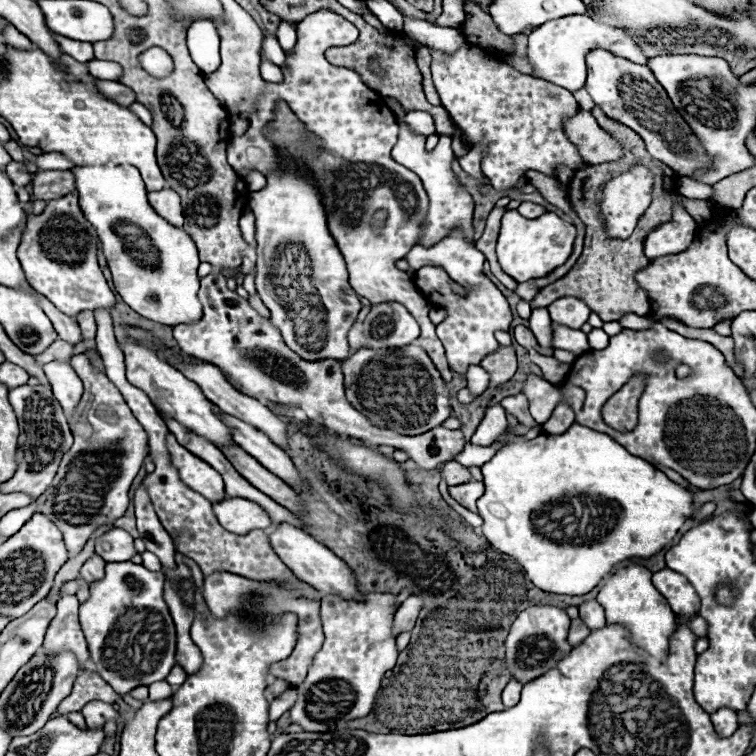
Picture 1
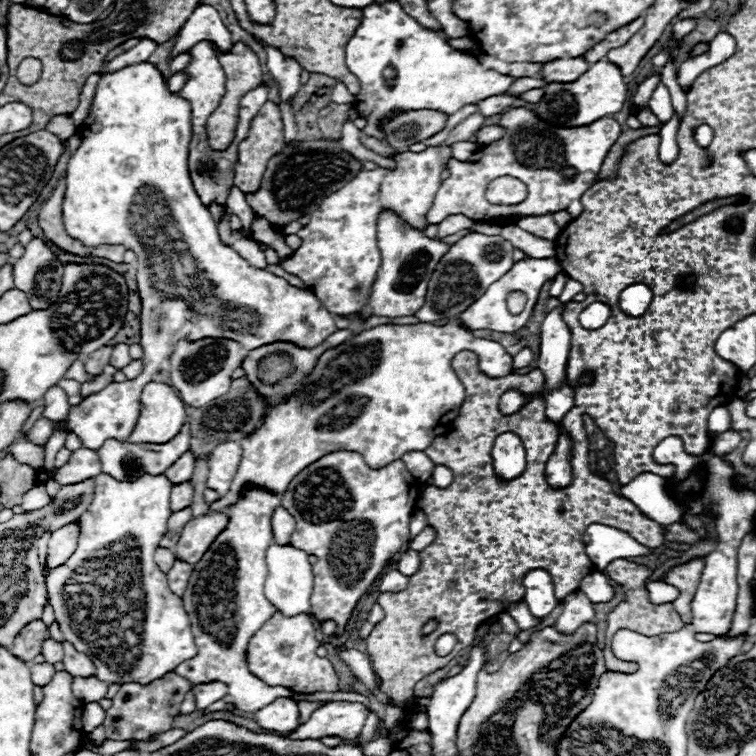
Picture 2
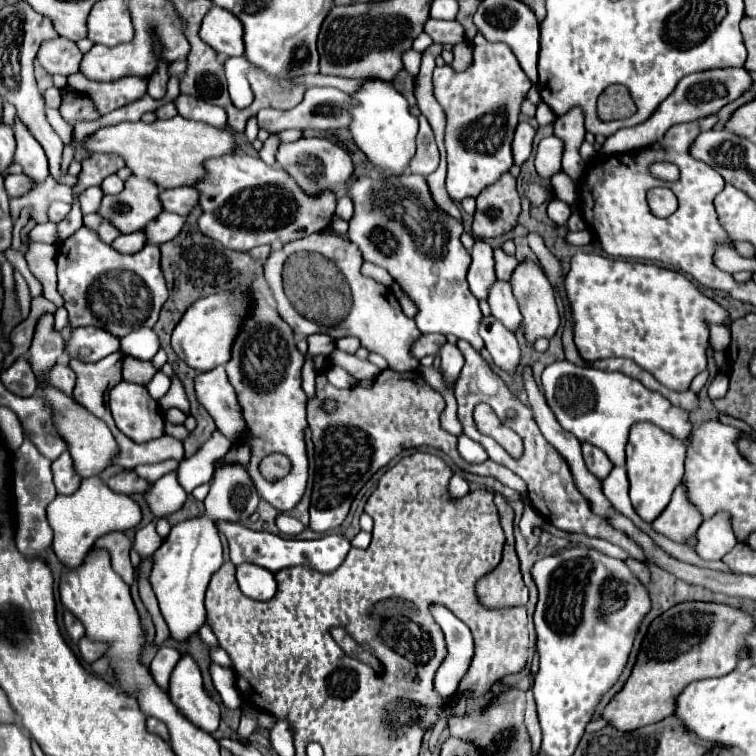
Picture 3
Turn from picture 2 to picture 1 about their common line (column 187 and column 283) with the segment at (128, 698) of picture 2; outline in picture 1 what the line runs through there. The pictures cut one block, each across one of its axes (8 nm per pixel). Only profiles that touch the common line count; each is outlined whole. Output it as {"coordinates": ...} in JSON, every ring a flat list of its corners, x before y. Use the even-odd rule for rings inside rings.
{"coordinates":[[274,680,268,688,266,688,266,696,268,698,278,698,278,696,282,696,286,690,290,690,292,688,292,684,288,684,286,680]]}

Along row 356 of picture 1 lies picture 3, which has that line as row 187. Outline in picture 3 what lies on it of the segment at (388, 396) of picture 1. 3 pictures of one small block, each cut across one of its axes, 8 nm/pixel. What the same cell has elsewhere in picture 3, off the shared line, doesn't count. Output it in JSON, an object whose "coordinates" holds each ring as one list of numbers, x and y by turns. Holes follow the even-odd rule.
{"coordinates":[[366,174,354,180,348,192,354,202,354,216,348,222,348,238,358,244,366,262,386,268,412,298,418,308,414,322,422,334,454,334,456,338,468,340,476,350,482,350,484,342,476,330,482,312,466,282,470,254,460,242,464,226,436,206,426,178,420,174]]}

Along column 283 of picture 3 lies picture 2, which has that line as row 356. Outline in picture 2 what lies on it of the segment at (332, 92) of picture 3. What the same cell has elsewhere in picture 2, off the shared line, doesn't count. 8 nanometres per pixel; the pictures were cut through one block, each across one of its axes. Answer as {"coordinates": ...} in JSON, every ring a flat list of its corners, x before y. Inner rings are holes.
{"coordinates":[[116,344,114,350,112,350,112,356,110,356,110,364,116,366,116,368,124,368,126,364,130,364,130,352,128,352,128,344]]}

